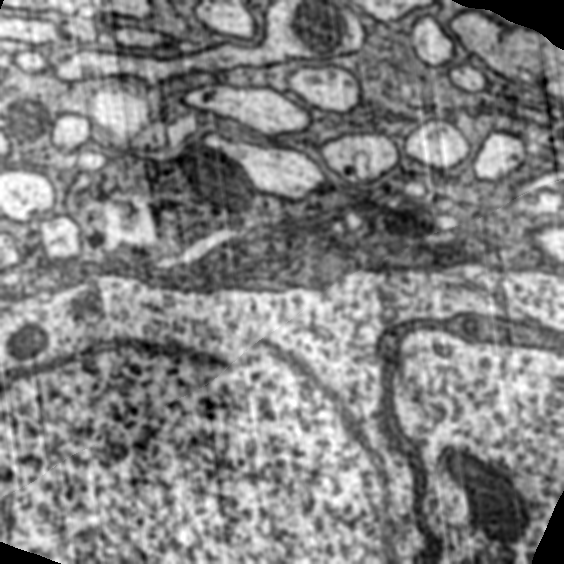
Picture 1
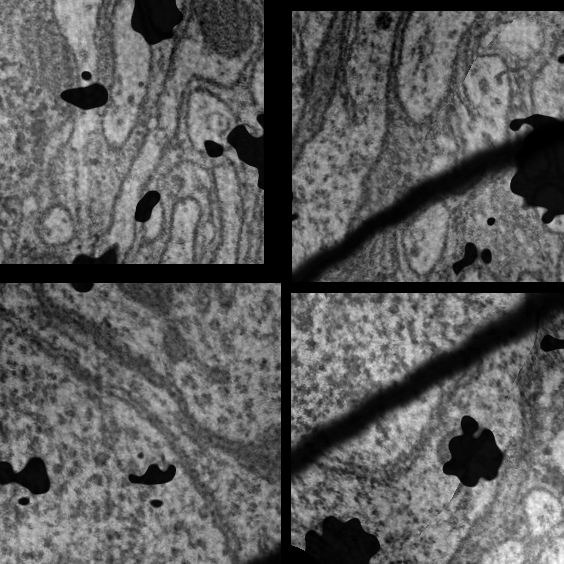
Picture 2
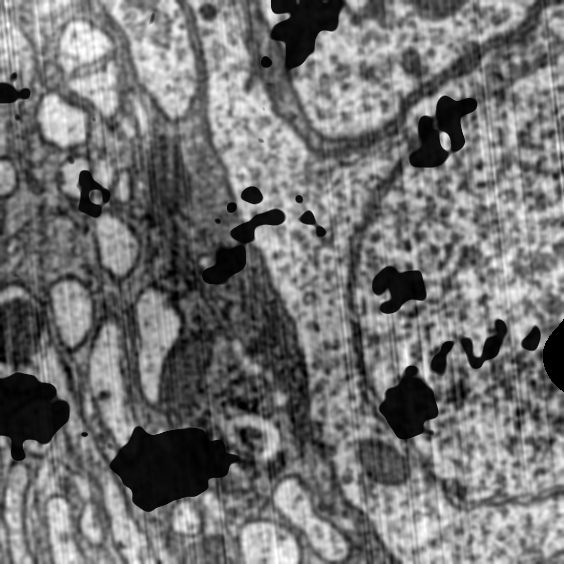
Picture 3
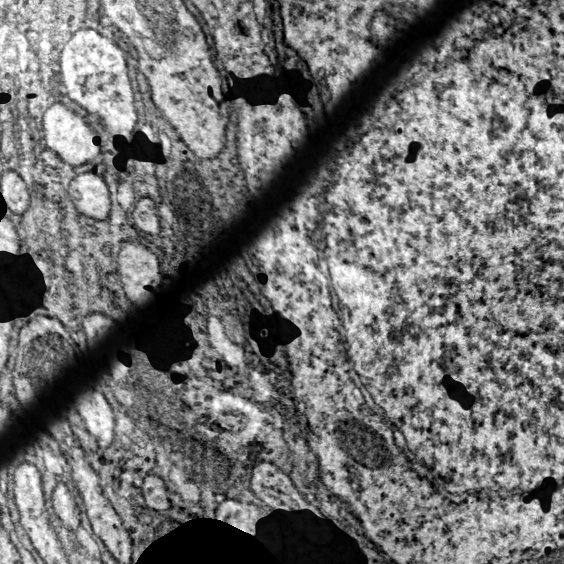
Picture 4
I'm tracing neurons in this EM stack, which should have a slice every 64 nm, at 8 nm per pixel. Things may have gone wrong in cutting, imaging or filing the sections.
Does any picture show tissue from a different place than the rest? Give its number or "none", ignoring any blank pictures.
none

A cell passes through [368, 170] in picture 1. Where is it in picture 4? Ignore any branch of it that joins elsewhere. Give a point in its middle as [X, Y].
[142, 275]

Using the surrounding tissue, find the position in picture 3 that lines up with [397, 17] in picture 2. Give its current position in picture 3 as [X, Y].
[193, 11]

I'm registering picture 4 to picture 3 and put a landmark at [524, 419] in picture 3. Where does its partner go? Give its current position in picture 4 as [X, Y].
[509, 403]

